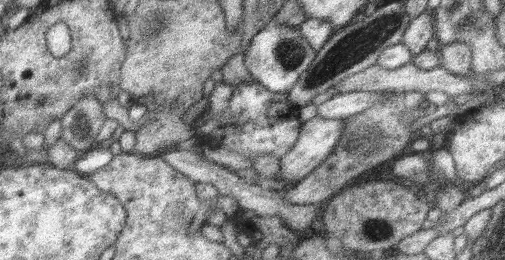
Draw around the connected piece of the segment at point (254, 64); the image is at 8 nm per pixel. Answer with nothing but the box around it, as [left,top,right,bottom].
[245,18,317,94]

